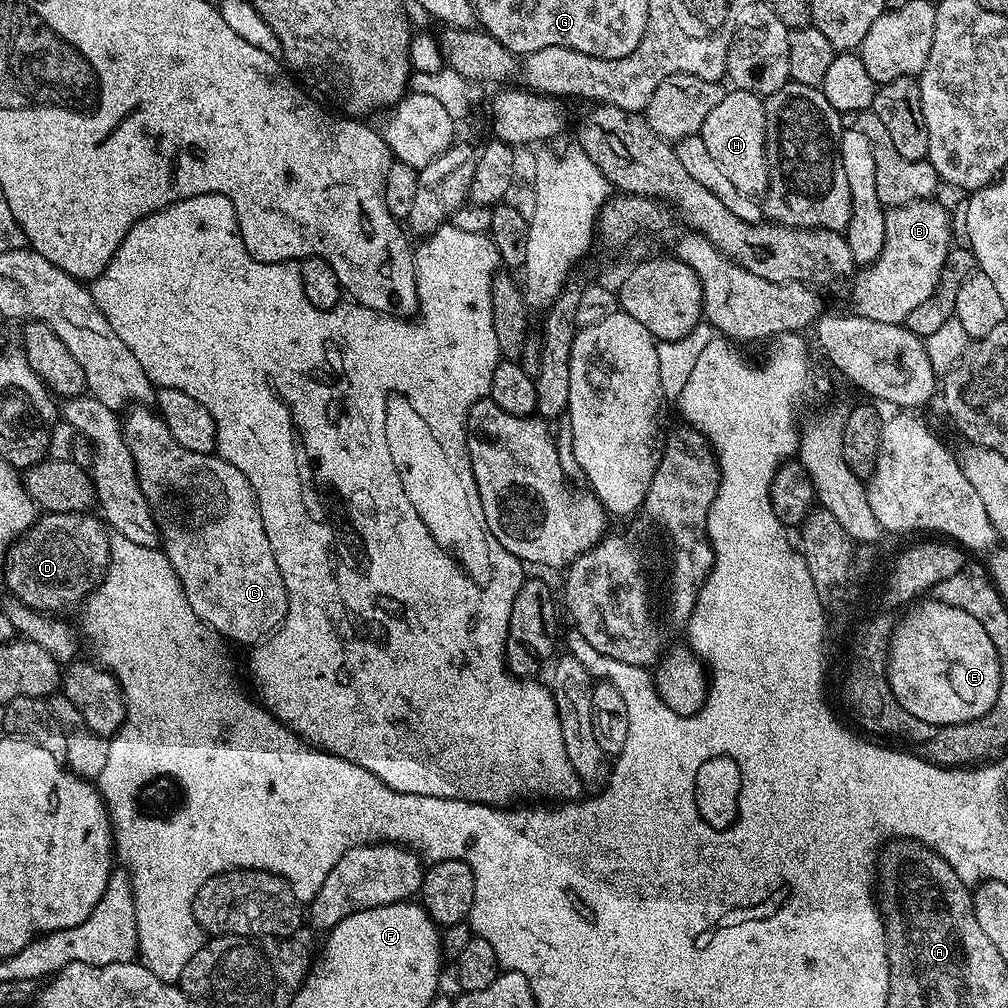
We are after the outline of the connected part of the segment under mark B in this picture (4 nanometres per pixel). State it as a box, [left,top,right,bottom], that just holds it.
[850,198,954,324]

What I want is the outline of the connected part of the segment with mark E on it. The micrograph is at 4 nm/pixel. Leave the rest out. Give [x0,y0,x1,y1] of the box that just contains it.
[887,598,1000,726]

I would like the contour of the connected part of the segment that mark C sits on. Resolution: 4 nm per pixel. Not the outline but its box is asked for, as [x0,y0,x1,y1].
[122,406,288,646]

